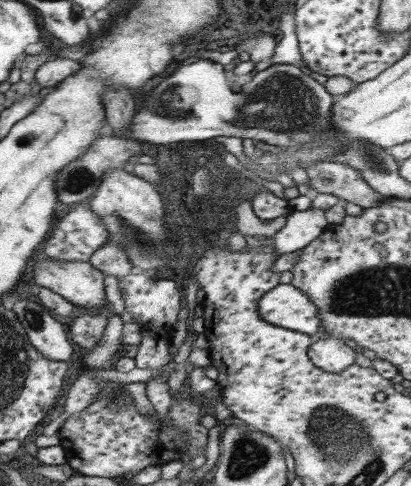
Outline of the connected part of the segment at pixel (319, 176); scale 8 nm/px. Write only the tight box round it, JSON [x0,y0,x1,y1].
[302,160,387,209]

